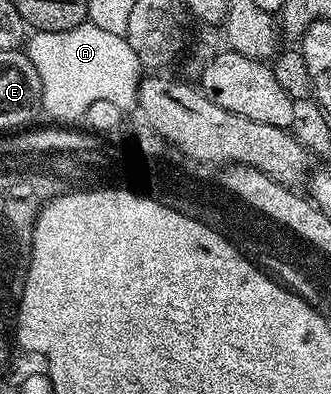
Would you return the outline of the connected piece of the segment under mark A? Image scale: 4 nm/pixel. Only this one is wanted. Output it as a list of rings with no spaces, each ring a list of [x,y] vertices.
[[[89,21],[72,30],[36,31],[32,36],[26,43],[25,53],[39,73],[42,111],[55,119],[52,121],[73,124],[73,121],[80,121],[85,116],[92,103],[101,101],[114,103],[122,114],[138,111],[137,92],[143,79],[143,69],[138,55],[124,36],[108,33]]]

